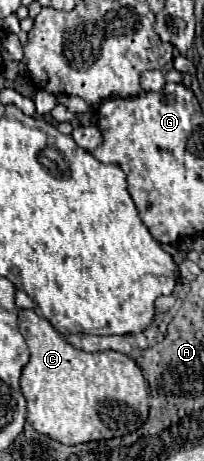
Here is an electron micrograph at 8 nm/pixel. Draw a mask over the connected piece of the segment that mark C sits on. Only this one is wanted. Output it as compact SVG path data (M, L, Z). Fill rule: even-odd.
M20 310L18 326L30 348L30 360L22 368L20 388L28 402L26 420L34 426L36 432L46 434L62 444L82 444L90 440L124 436L144 424L148 418L148 382L132 358L114 350L84 352L74 348L36 310Z

